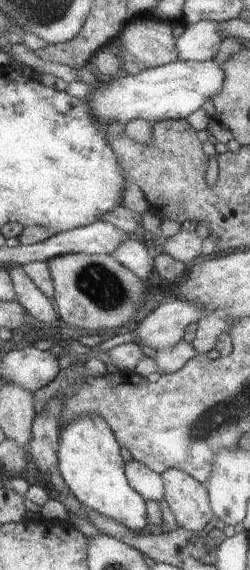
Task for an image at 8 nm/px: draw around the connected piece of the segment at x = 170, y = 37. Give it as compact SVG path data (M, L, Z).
M152 16L132 19L119 35L125 52L142 67L158 68L180 59L173 22Z

